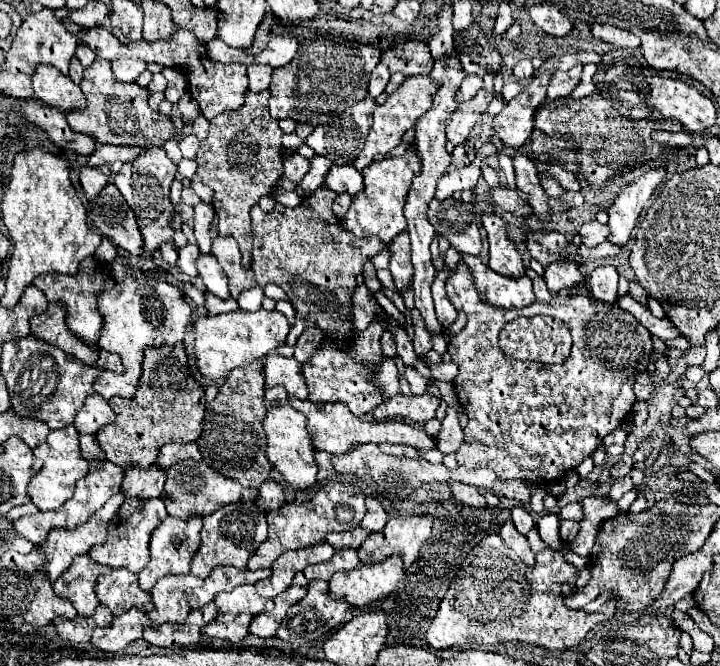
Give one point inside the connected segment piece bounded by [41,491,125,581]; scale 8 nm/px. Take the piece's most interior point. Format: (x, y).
(61, 546)

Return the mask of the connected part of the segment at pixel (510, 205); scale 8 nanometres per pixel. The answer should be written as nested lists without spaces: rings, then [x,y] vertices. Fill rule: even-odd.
[[[497,187],[497,189],[489,189],[489,197],[493,199],[493,205],[503,209],[503,211],[509,211],[513,215],[519,215],[519,217],[527,217],[531,215],[531,209],[527,205],[527,201],[513,189],[509,187]]]

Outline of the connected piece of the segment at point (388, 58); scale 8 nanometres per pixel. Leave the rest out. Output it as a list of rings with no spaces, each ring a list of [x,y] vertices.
[[[405,41],[393,45],[381,53],[381,61],[391,73],[399,71],[403,75],[429,75],[433,69],[433,57],[425,41]]]

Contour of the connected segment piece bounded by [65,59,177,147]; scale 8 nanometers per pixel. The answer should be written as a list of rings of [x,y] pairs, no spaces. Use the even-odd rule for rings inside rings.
[[[95,59],[93,65],[89,65],[83,73],[81,89],[83,89],[85,99],[87,99],[85,111],[73,111],[73,115],[65,115],[67,123],[71,125],[73,131],[91,135],[99,143],[113,143],[113,145],[143,145],[143,147],[157,145],[157,147],[161,147],[167,139],[175,139],[177,133],[175,133],[175,125],[171,123],[171,119],[167,115],[163,115],[161,111],[155,111],[149,107],[149,89],[141,87],[137,83],[121,83],[121,81],[113,79],[111,61]]]

